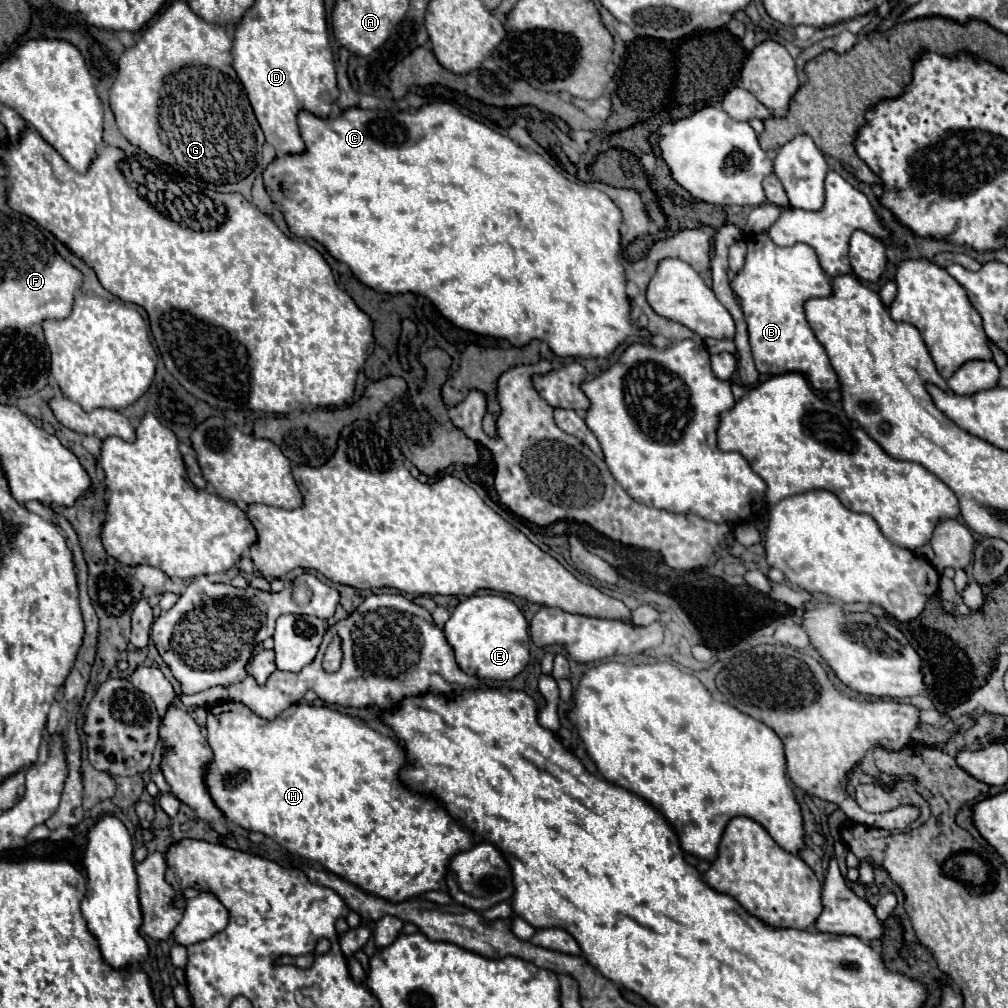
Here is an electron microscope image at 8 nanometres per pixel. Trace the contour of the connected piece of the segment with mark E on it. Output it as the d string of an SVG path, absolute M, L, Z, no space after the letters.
M475 594L475 596L469 596L467 600L463 600L455 608L455 612L447 620L443 632L447 636L447 642L455 650L455 658L457 658L459 668L463 672L467 672L469 676L475 676L479 680L511 680L529 662L529 642L531 642L529 624L525 620L525 616L521 614L521 610L509 598L505 598L501 594Z

